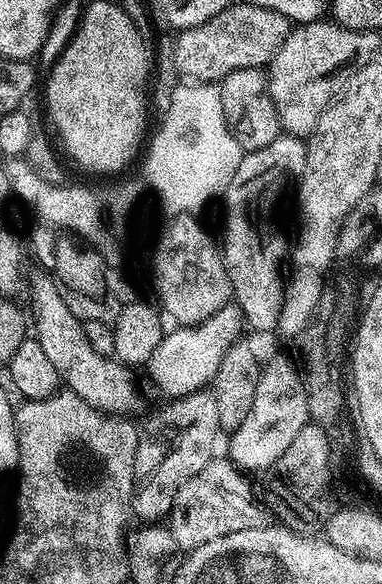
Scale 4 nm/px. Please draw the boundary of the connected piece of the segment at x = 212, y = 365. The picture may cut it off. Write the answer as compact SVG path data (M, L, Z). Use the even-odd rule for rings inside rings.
M227 304L214 314L203 317L194 326L181 324L167 329L163 333L160 344L156 344L156 352L147 360L144 370L150 373L154 386L167 399L181 398L184 394L191 394L193 390L205 387L214 379L220 368L224 354L237 339L244 328L244 319L237 305Z

